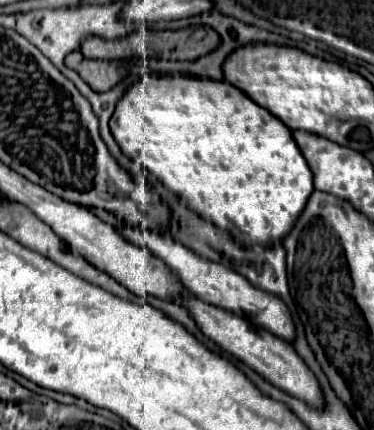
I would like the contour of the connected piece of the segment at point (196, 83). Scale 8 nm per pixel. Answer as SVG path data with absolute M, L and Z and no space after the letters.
M145 75L119 99L117 111L113 113L113 119L111 119L111 131L113 131L113 137L117 139L121 151L125 151L125 155L129 155L129 159L141 163L171 193L175 193L187 209L195 211L205 221L211 221L215 227L227 231L233 237L233 241L241 247L269 247L269 243L281 243L281 239L285 235L289 235L289 227L293 227L293 223L297 223L297 215L301 215L309 195L313 193L313 175L309 175L305 157L301 155L301 151L297 151L297 143L291 135L291 129L287 125L283 125L279 119L275 119L275 115L271 115L267 109L253 103L243 91L239 91L237 87L233 87L225 81Z

